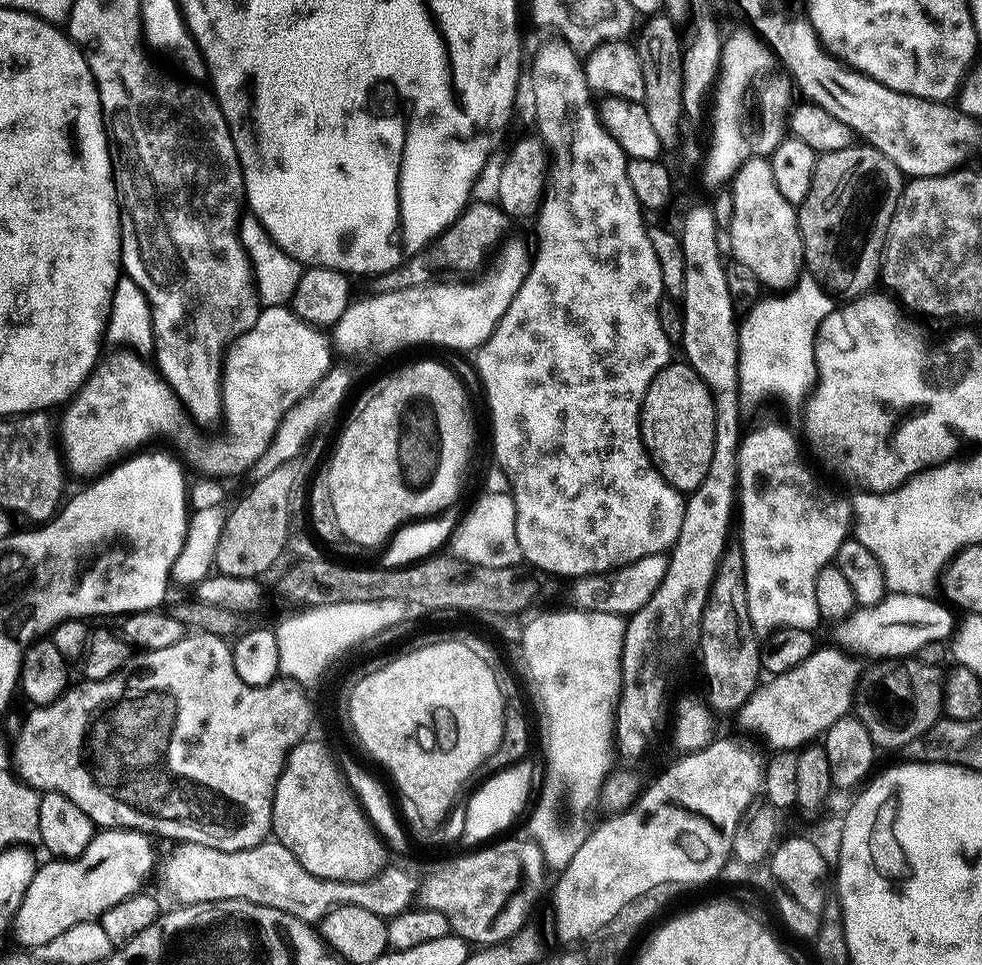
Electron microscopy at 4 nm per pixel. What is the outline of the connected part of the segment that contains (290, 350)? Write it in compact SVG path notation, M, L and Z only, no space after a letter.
M265 307L261 311L258 322L254 322L250 330L246 330L228 344L222 356L220 403L225 432L221 440L207 440L206 437L200 436L201 429L190 422L190 416L184 405L180 403L180 399L174 394L174 390L149 361L148 365L139 356L139 351L112 352L109 356L107 353L93 368L91 376L84 381L80 391L67 401L60 424L58 420L59 447L68 448L67 471L71 475L73 472L76 476L99 477L121 458L143 449L143 444L151 436L156 436L168 428L172 436L180 436L184 432L184 441L180 444L180 452L184 455L183 463L189 469L190 467L197 468L204 475L201 477L232 476L236 471L242 472L250 464L255 465L260 457L267 453L268 444L276 433L276 426L286 414L286 410L290 410L290 406L294 406L301 396L306 396L311 388L327 374L330 367L328 348L330 352L330 344L325 333L297 318L291 307Z

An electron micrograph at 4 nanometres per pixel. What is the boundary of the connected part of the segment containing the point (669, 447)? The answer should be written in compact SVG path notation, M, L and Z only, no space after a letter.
M670 362L663 368L658 375L652 379L650 386L646 390L646 398L644 404L640 407L640 437L644 439L644 448L648 452L648 457L652 459L652 465L662 474L662 478L671 488L676 489L681 494L691 494L702 482L702 478L706 478L706 470L710 470L710 460L714 458L714 426L716 425L716 411L714 410L714 402L712 400L712 392L706 386L706 382L702 380L700 375L687 364L687 362Z

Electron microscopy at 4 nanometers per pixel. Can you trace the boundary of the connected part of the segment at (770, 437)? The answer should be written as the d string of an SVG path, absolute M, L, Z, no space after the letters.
M772 424L769 426L769 428L756 428L753 430L752 433L745 435L743 439L741 439L740 442L740 454L738 457L738 486L742 495L742 504L744 500L744 514L742 516L742 532L740 534L740 538L738 540L739 545L742 546L745 554L745 580L746 580L746 602L749 604L749 618L750 622L752 623L753 627L755 628L755 631L760 634L767 634L770 632L775 632L778 628L807 628L809 630L815 629L816 623L821 623L822 617L820 615L820 611L818 610L818 601L814 599L814 582L818 578L818 570L822 570L832 561L835 561L836 558L836 552L839 550L839 547L842 546L844 540L849 539L850 536L850 529L853 527L854 524L854 517L852 514L852 506L851 503L846 499L839 500L836 496L827 496L824 492L816 492L816 480L814 477L812 477L812 472L810 469L807 468L806 465L803 464L802 461L800 461L800 448L798 445L796 445L796 436L794 433L791 432L788 428L779 428L778 425Z

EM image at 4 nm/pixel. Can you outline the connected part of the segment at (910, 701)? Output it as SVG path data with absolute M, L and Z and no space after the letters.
M884 658L873 668L865 667L861 671L860 678L856 682L856 694L854 697L854 714L870 730L870 738L875 742L877 749L896 748L902 750L918 734L926 734L934 722L941 719L944 707L944 685L942 672L939 667L927 665L919 658Z

